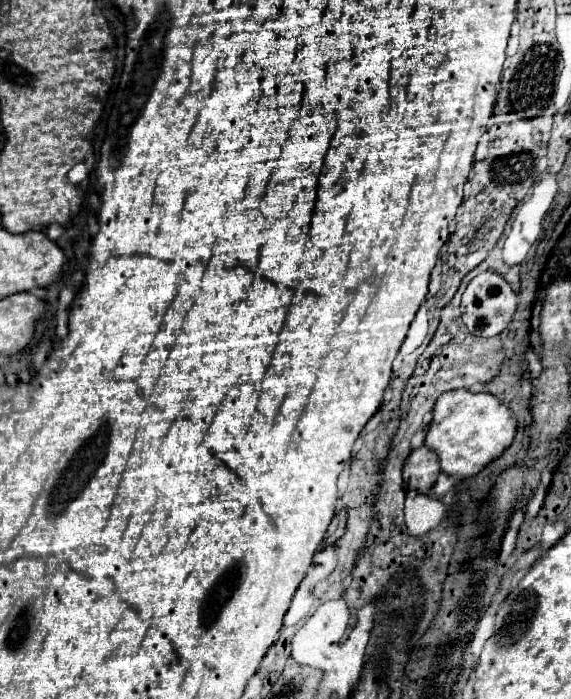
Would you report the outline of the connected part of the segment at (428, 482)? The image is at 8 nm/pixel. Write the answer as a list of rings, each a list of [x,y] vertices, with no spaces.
[[[421,446],[419,450],[413,450],[403,466],[403,480],[407,488],[419,494],[427,494],[439,474],[441,474],[441,468],[439,468],[437,456],[429,452],[425,446]]]

